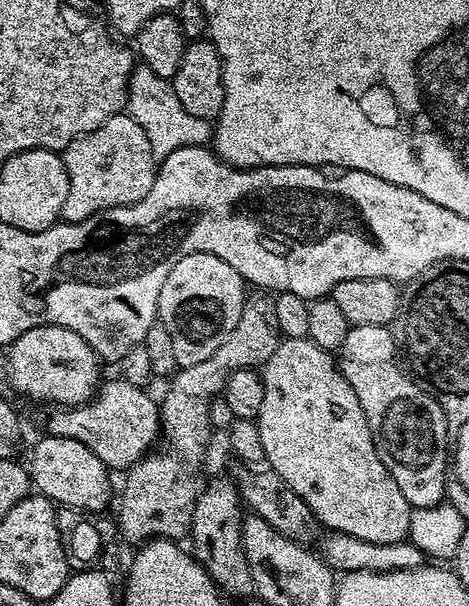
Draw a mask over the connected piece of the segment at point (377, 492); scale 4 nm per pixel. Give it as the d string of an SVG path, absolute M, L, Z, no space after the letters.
M284 338L264 364L262 375L264 393L258 425L267 467L276 471L285 484L305 500L313 517L319 523L321 520L325 529L354 534L354 538L375 544L408 540L413 507L406 502L406 494L398 490L398 482L394 482L382 458L378 458L362 402L358 402L354 386L341 374L337 357L319 348L313 340Z

